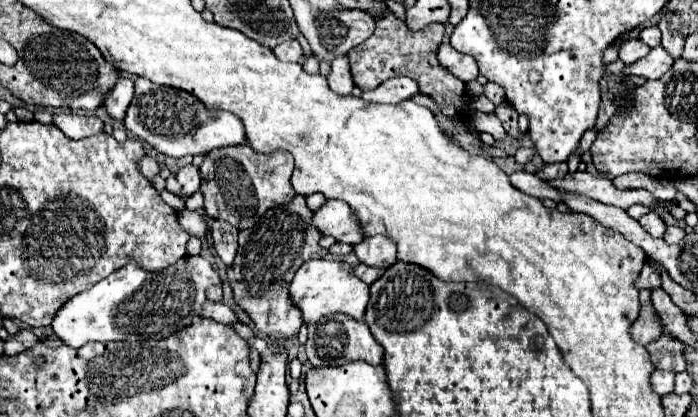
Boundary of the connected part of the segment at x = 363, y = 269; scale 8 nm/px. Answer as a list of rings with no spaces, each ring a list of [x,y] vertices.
[[[359,264],[357,268],[355,268],[355,274],[363,280],[363,282],[367,282],[367,284],[373,284],[377,278],[381,278],[383,276],[383,268],[373,268],[373,266],[367,266],[367,264]]]

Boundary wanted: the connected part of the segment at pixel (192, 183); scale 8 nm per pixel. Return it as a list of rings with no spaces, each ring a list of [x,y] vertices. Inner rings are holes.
[[[189,164],[189,166],[183,166],[177,174],[175,174],[177,182],[181,184],[181,198],[189,198],[191,194],[195,194],[199,190],[199,184],[201,184],[201,178],[199,178],[199,170]]]

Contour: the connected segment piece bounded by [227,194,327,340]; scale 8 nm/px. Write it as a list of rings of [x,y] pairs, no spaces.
[[[299,194],[285,206],[269,208],[253,228],[239,232],[237,258],[235,258],[233,266],[227,268],[227,276],[231,282],[233,294],[235,294],[235,302],[253,318],[257,328],[261,332],[265,332],[267,336],[271,336],[273,340],[285,340],[285,338],[297,334],[299,326],[303,324],[301,312],[289,296],[289,284],[291,284],[295,272],[301,268],[301,264],[305,264],[311,258],[323,258],[327,254],[327,250],[319,246],[319,238],[321,238],[321,232],[317,232],[317,228],[313,228],[313,212],[307,208],[305,196],[299,196]]]

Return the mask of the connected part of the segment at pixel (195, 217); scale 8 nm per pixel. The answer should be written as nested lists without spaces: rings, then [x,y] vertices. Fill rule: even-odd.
[[[183,209],[178,212],[178,222],[191,236],[203,239],[207,232],[207,225],[198,211]]]

